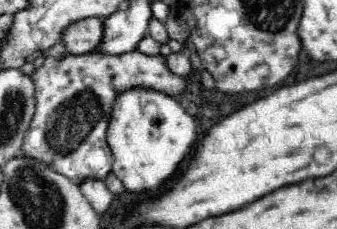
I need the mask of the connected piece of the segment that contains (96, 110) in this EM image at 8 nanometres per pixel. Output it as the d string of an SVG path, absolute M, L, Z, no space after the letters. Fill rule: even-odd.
M138 50L120 56L104 56L95 51L80 56L66 54L62 60L48 55L32 79L36 84L36 114L22 149L28 157L48 163L77 185L88 177L104 180L112 171L113 156L106 135L112 101L118 92L142 86L179 98L186 88L183 77L167 69L163 55L151 56Z

